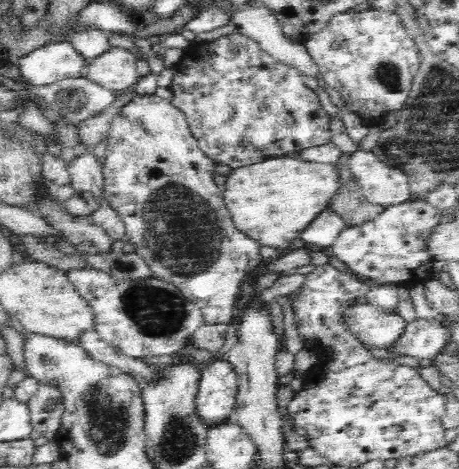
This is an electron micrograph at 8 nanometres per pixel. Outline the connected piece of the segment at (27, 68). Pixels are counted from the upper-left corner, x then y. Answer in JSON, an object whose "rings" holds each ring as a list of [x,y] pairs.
{"rings":[[[49,42],[43,47],[30,51],[17,59],[22,77],[31,85],[50,86],[63,78],[78,78],[84,75],[87,65],[83,64],[81,54],[73,49],[71,42]]]}

